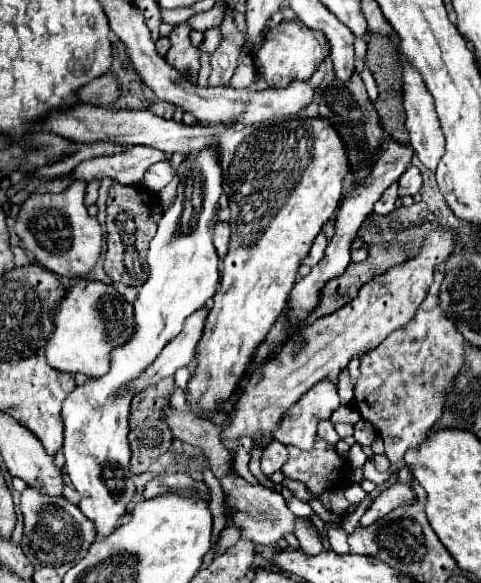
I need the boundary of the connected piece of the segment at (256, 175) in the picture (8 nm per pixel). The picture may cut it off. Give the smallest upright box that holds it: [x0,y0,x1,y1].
[42,104,348,420]

